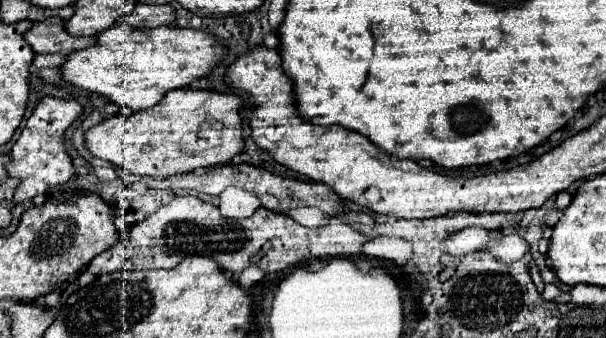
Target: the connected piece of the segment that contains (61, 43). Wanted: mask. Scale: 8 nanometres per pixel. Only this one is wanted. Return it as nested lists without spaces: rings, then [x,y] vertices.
[[[50,17],[40,23],[34,23],[26,33],[24,39],[32,47],[34,53],[70,53],[74,49],[84,49],[94,43],[94,37],[72,37],[64,31],[64,21]]]

